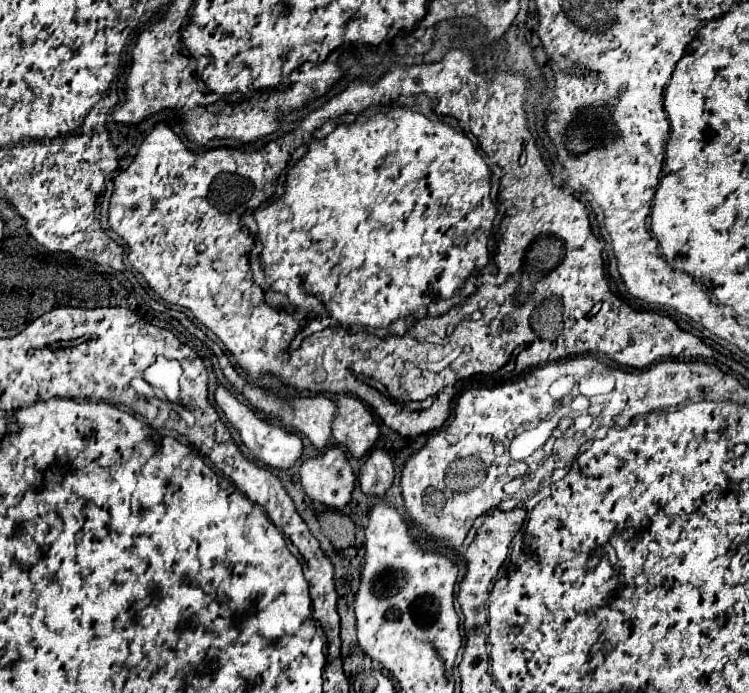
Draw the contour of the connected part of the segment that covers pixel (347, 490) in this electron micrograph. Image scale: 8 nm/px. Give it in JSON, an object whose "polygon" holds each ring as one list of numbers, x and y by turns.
{"polygon":[[340,448,304,462,300,466,300,478,304,492,330,508,344,508,352,500,356,476,350,468,346,454]]}

